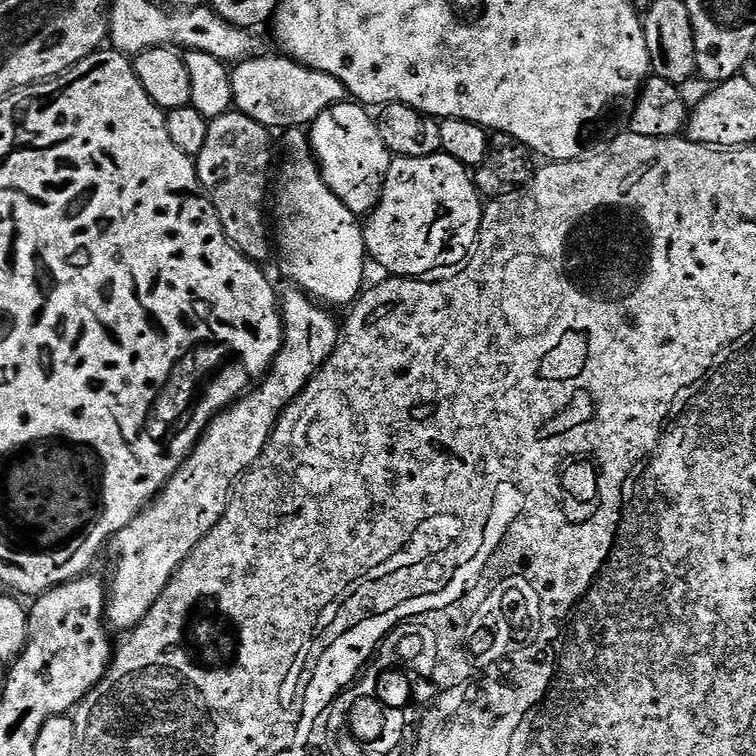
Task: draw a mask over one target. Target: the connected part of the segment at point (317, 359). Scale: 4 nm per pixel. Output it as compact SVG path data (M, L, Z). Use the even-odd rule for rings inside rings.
M291 291L285 296L283 293L282 296L284 345L280 347L278 355L273 358L272 367L251 391L229 404L223 412L219 412L208 423L208 429L204 431L191 454L184 459L180 469L172 475L167 488L143 512L139 512L127 526L121 528L112 537L110 541L112 584L110 580L110 587L106 592L106 620L113 629L116 627L131 630L140 623L143 616L149 615L150 606L159 598L170 578L180 568L182 561L196 549L198 542L202 542L206 533L224 516L229 495L236 481L260 457L284 409L290 401L300 395L301 390L324 367L324 361L332 355L338 339L338 324L332 321L332 316L328 313L331 311L313 300L307 292Z

